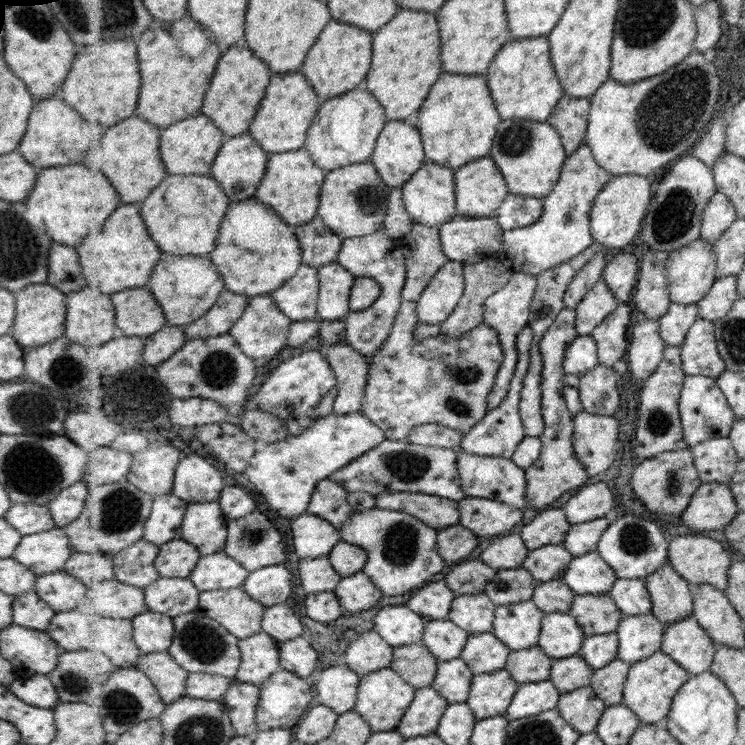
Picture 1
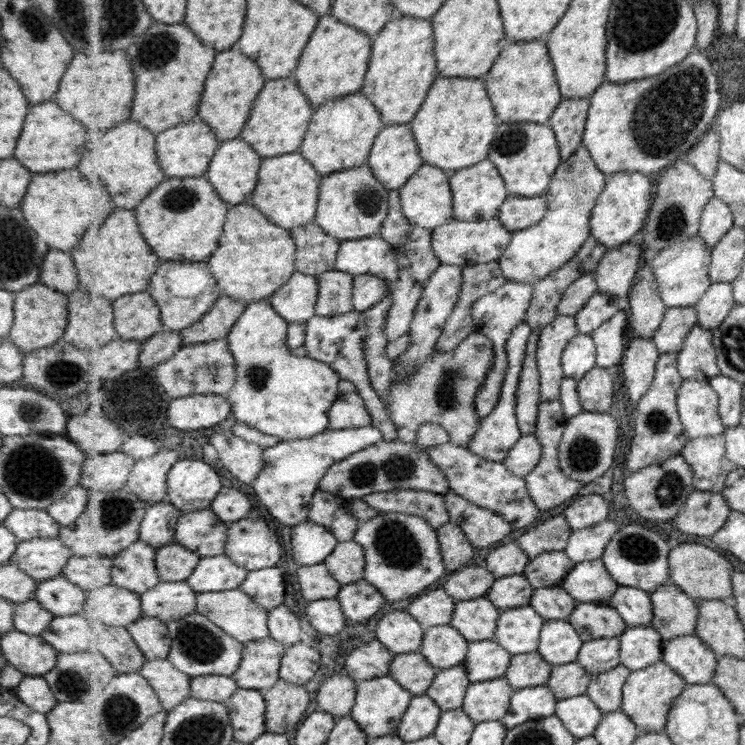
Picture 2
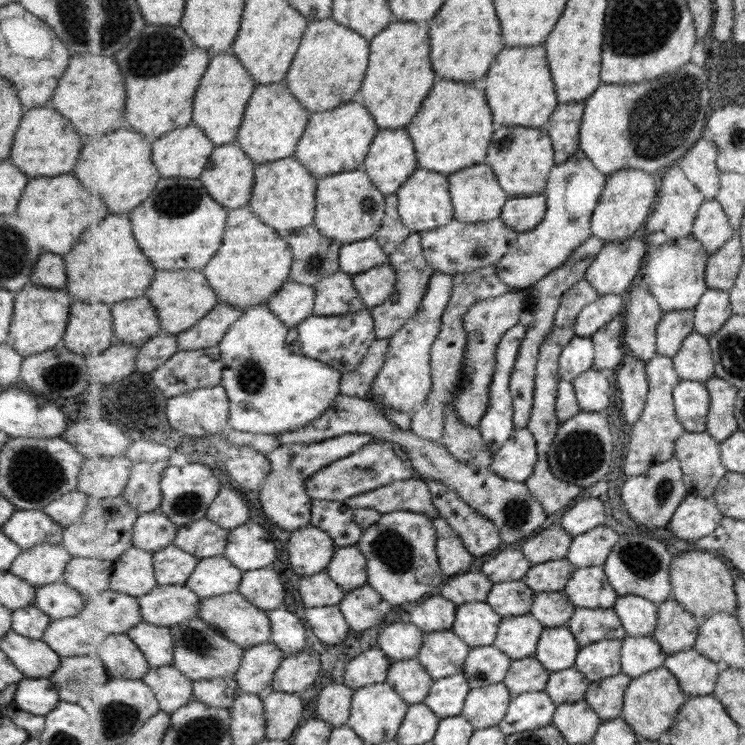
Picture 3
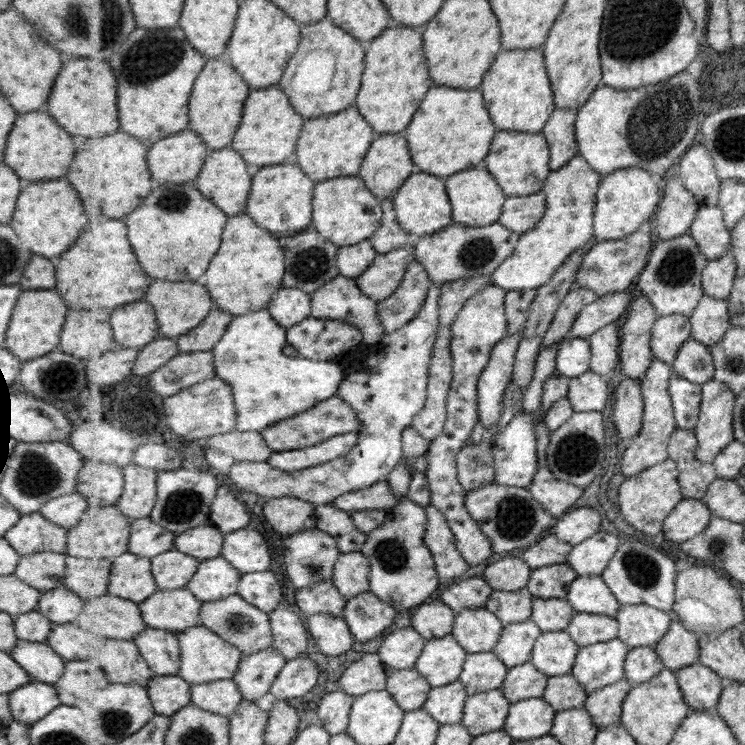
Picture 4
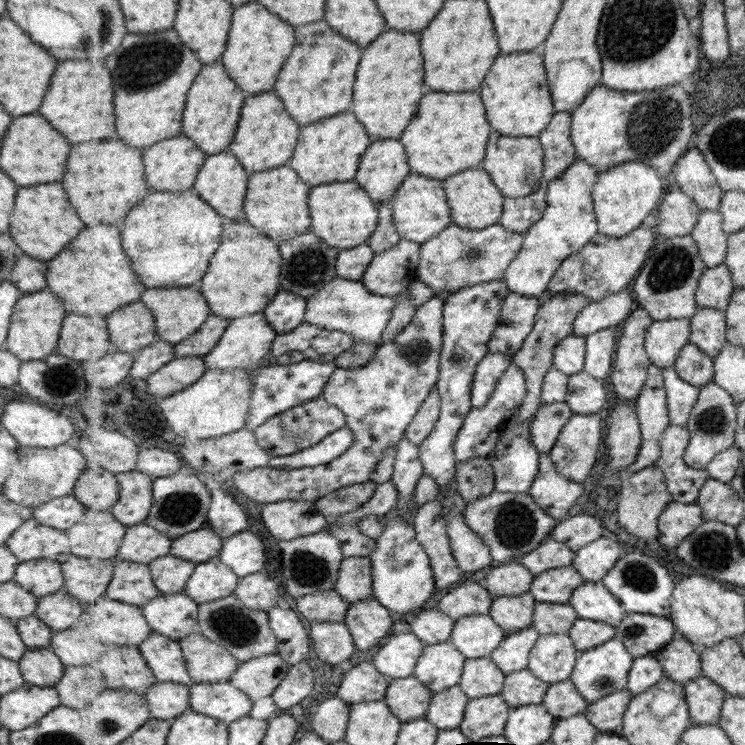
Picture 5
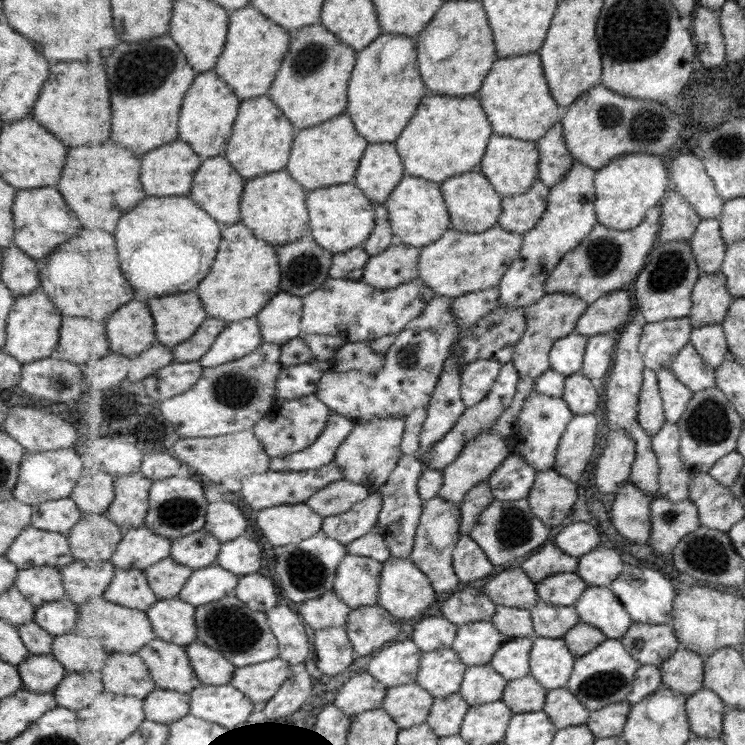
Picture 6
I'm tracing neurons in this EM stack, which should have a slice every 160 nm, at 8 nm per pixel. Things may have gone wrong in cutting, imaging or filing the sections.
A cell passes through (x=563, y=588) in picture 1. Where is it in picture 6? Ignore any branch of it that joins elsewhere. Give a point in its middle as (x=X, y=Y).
(x=551, y=621)

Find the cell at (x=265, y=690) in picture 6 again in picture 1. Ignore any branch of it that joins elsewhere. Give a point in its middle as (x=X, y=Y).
(x=261, y=658)

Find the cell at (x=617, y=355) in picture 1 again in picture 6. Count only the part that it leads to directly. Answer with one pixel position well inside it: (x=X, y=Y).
(x=599, y=358)

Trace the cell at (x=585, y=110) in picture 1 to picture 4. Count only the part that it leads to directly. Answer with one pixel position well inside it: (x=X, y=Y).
(x=560, y=131)

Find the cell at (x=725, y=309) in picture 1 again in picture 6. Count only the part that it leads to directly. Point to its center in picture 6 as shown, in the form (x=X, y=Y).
(x=712, y=342)

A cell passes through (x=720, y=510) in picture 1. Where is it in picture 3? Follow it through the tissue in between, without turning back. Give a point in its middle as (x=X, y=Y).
(x=699, y=517)

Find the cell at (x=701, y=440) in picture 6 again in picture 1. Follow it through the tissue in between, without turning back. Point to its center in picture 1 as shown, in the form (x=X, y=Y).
(x=738, y=387)

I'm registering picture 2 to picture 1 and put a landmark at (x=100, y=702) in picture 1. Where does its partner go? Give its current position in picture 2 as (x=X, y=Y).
(x=100, y=702)

